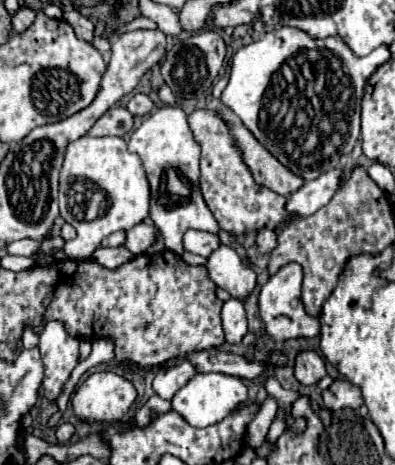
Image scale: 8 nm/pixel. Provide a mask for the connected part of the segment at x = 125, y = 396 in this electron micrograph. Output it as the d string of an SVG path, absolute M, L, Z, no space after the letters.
M96 372L76 388L72 406L76 416L88 422L116 422L136 400L136 388L124 376L114 372Z

